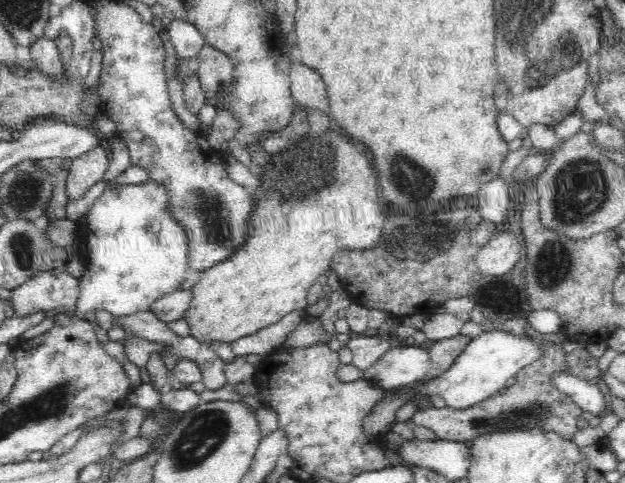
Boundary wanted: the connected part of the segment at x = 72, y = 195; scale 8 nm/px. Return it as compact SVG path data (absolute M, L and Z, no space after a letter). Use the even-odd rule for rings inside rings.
M104 143L72 158L66 182L68 200L80 198L90 187L102 181L110 160L110 150Z

